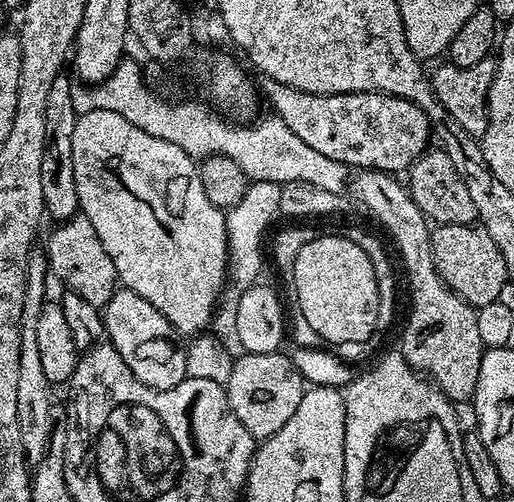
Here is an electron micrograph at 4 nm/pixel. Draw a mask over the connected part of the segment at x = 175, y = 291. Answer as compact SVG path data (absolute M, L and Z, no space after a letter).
M95 111L86 115L78 115L72 124L72 129L71 157L75 161L75 190L79 193L80 214L85 215L87 221L91 221L91 225L95 225L95 233L103 249L107 249L107 257L115 261L120 286L126 291L139 293L143 301L151 301L151 305L155 305L155 309L159 309L159 313L163 313L163 317L167 317L167 321L171 321L173 328L182 336L193 337L204 332L210 326L215 314L215 304L222 298L220 297L221 290L224 289L225 283L227 285L230 266L228 233L225 224L226 212L220 207L211 205L207 192L203 190L198 164L187 153L183 153L178 146L151 137L117 112Z

